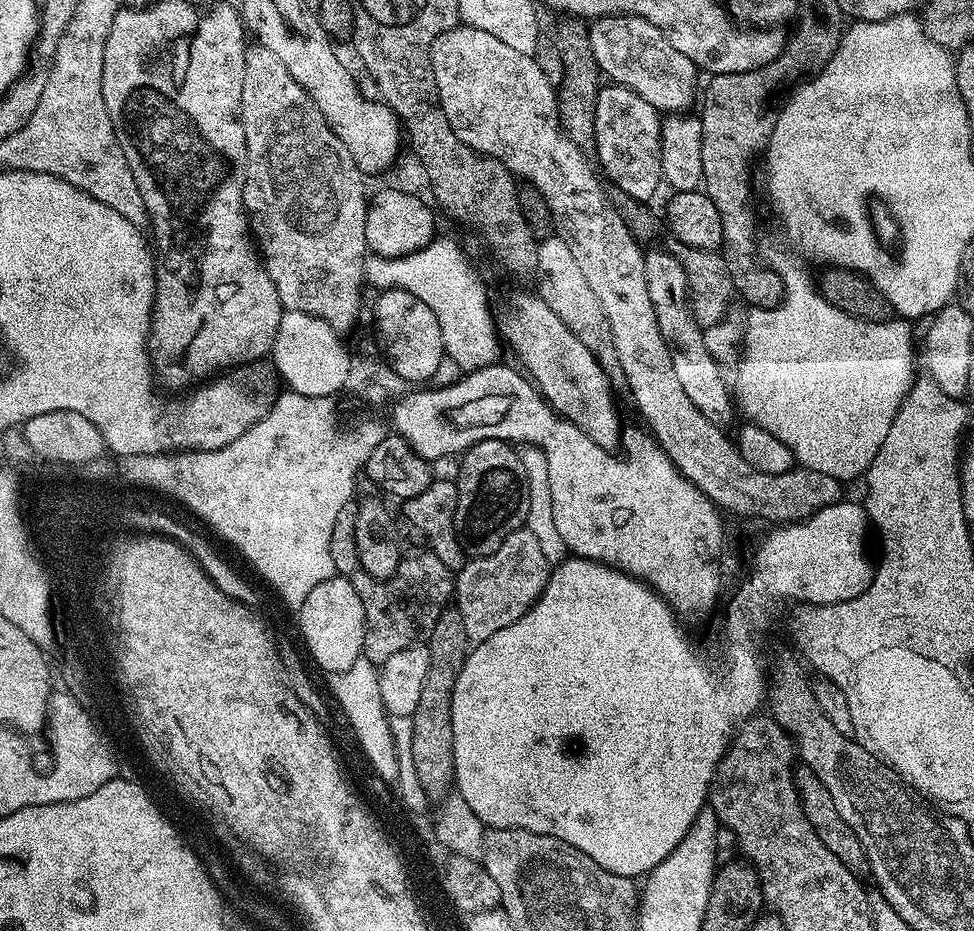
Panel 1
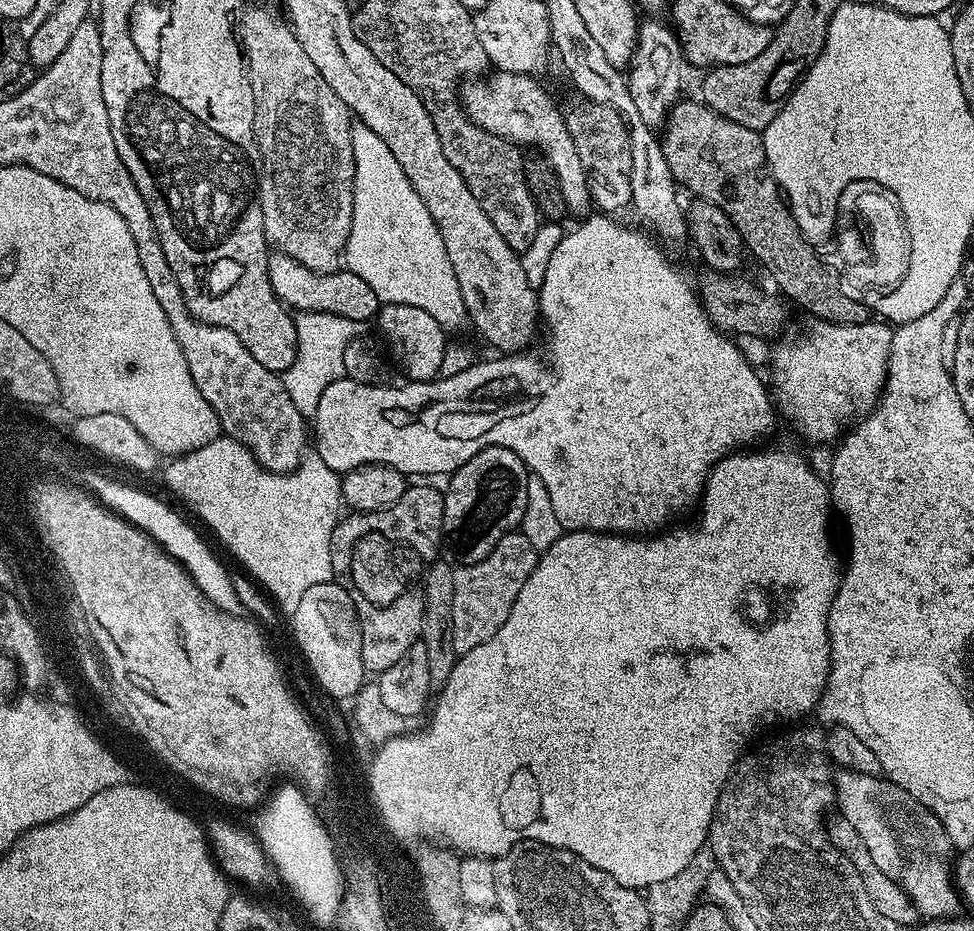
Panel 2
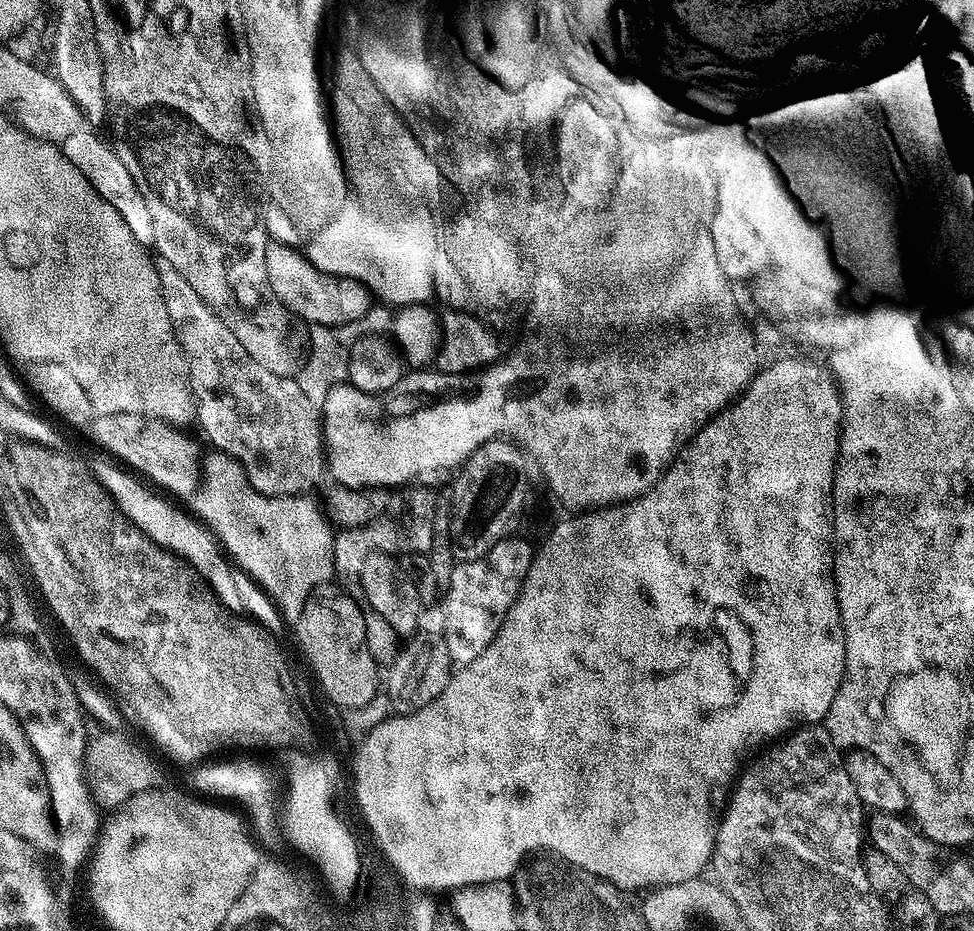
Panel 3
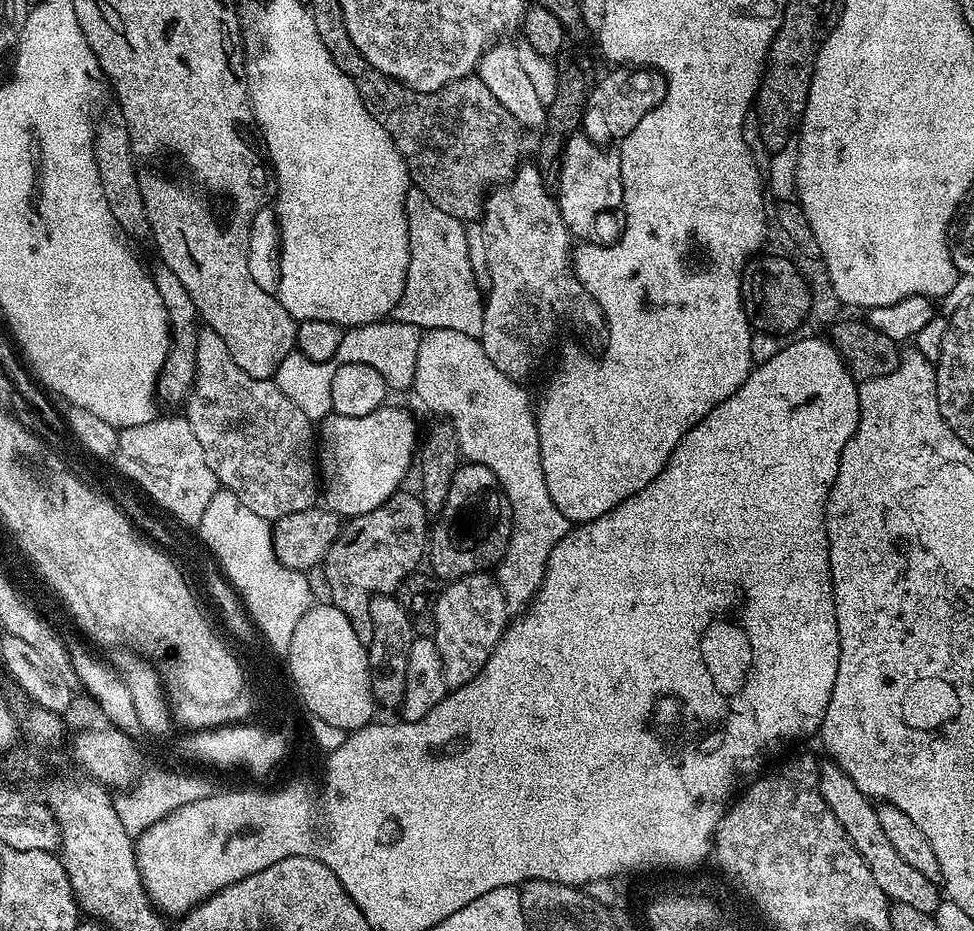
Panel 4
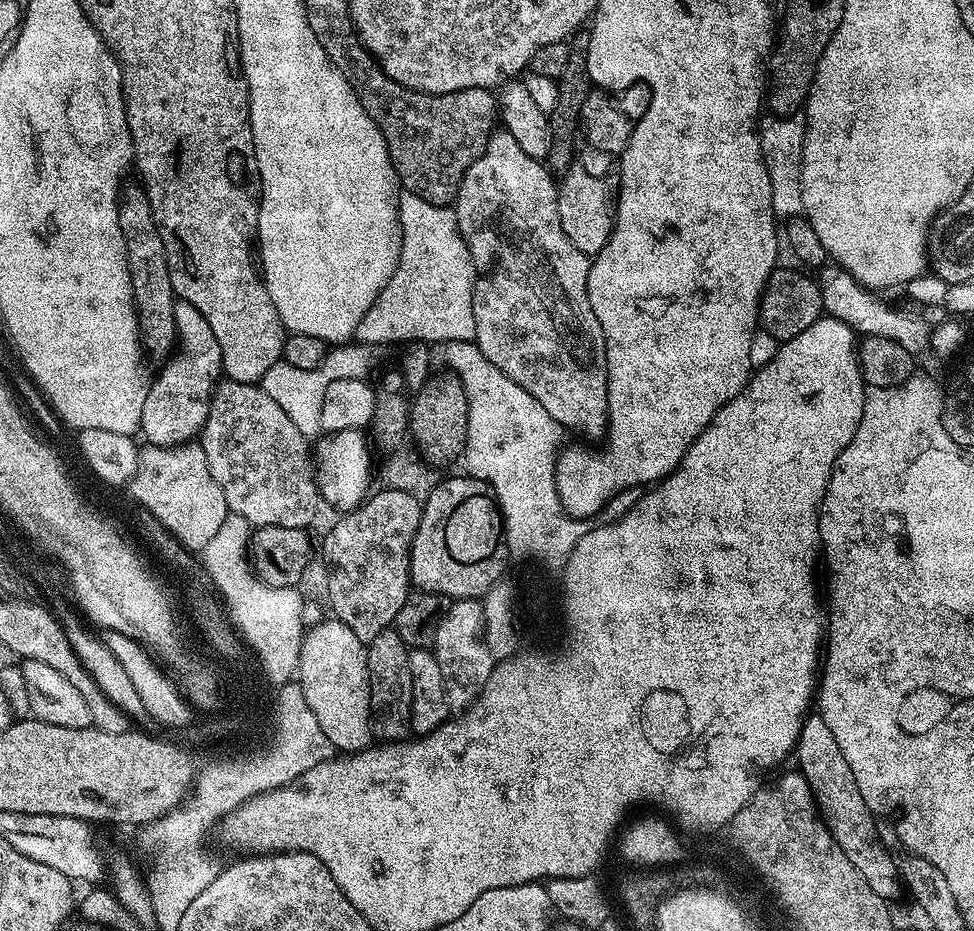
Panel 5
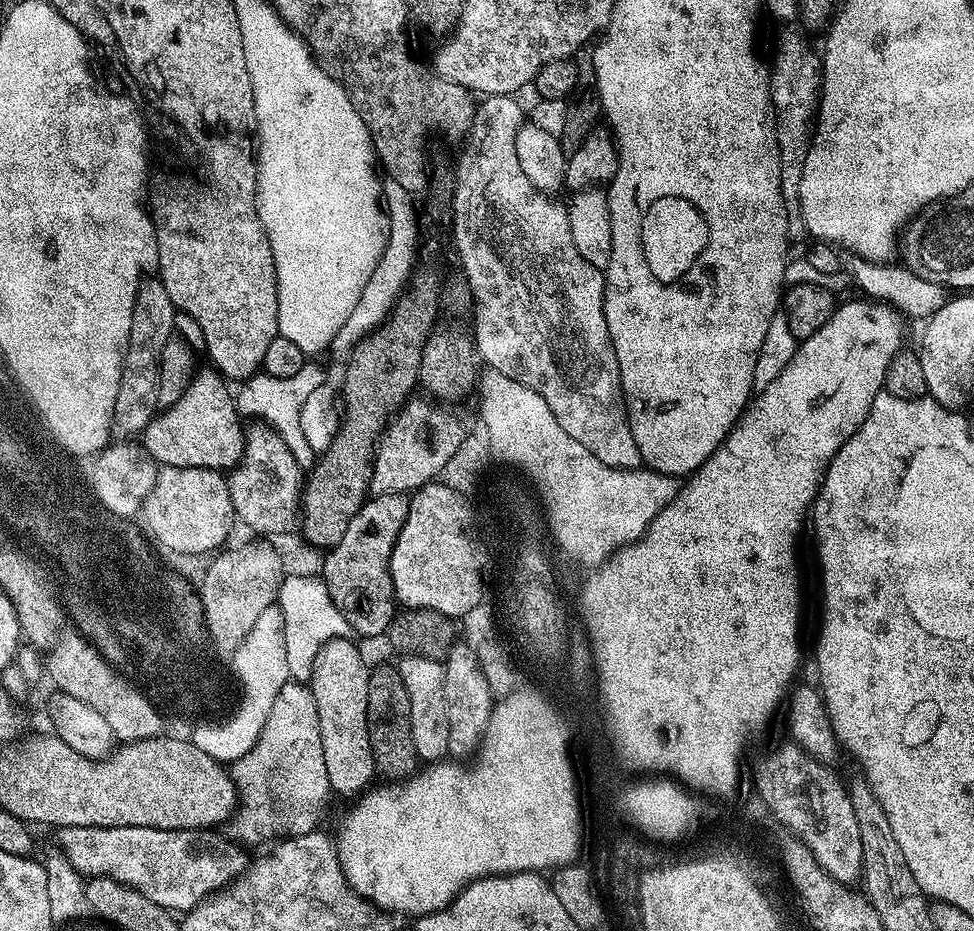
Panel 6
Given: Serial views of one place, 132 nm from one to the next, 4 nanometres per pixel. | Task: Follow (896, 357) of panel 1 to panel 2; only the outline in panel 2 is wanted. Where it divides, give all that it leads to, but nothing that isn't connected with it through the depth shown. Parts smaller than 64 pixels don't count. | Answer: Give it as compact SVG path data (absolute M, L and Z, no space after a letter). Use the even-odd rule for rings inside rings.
M816 320L805 332L789 340L781 339L781 344L771 349L771 387L775 403L779 411L781 408L796 423L797 430L806 439L816 444L835 441L842 432L840 424L846 423L855 412L863 413L883 392L893 329L871 328L870 325L868 322L829 324L826 320Z

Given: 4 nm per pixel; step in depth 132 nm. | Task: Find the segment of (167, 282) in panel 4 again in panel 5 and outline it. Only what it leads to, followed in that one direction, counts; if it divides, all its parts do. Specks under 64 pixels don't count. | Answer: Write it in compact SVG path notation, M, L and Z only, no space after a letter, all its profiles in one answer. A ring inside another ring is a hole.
M177 299L174 322L178 348L184 351L184 356L173 355L167 361L169 364L157 374L156 381L145 391L142 402L140 432L148 439L149 445L158 448L186 445L200 436L212 406L216 385L220 383L224 371L222 346L218 346L218 338L214 338L210 322L206 322L206 318L202 318L202 314L198 314L190 302Z

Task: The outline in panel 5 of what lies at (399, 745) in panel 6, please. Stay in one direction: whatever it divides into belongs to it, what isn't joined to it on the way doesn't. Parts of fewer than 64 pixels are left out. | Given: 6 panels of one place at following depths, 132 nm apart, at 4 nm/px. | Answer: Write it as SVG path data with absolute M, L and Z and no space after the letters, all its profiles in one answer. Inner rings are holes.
M389 630L387 632L383 632L382 634L378 634L378 638L374 638L373 640L367 641L366 644L368 650L368 685L370 686L370 706L372 707L372 734L373 737L377 741L380 742L404 742L409 739L413 735L412 731L412 683L410 682L410 658L408 657L408 653L410 651L407 644L402 642L402 638L398 635L398 633L394 630Z

